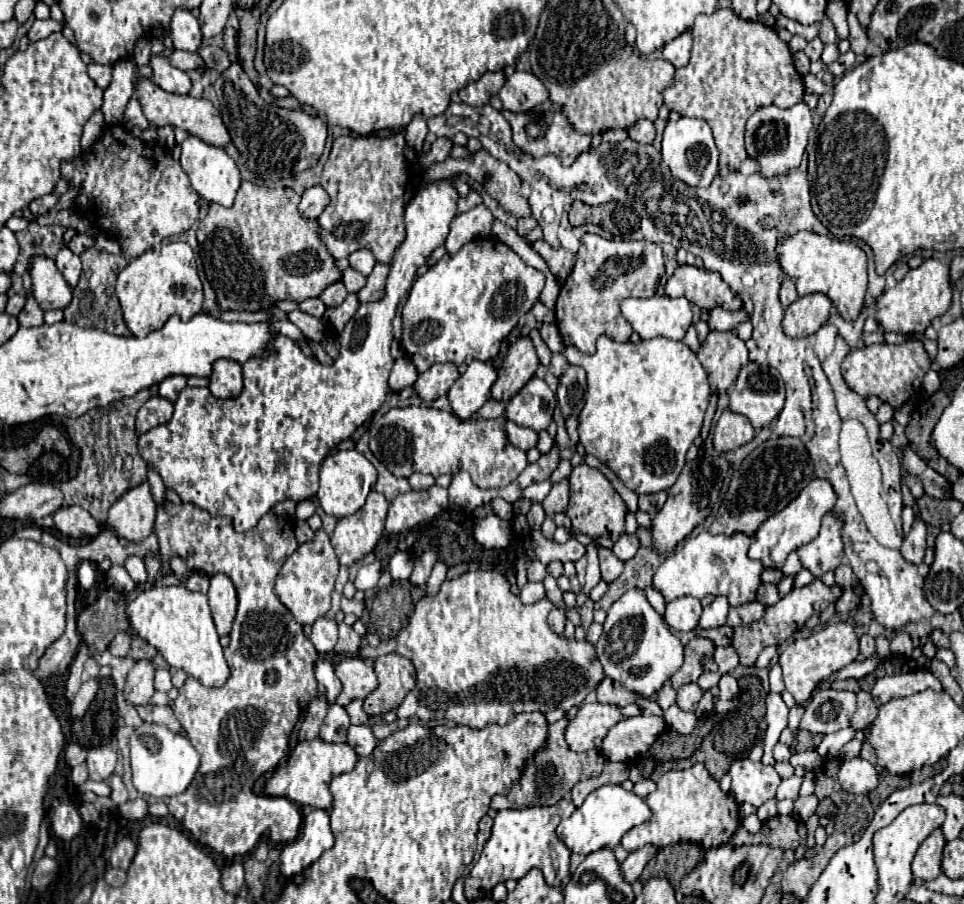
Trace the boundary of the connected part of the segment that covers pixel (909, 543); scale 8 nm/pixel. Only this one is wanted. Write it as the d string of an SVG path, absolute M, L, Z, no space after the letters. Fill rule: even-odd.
M917 514L915 522L913 522L913 528L911 528L911 532L907 534L907 538L903 540L903 546L901 546L903 558L913 562L913 564L919 564L923 560L923 556L925 556L925 550L927 550L925 540L927 540L927 524Z

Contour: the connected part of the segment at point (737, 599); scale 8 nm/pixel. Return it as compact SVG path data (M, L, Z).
M701 532L697 538L685 540L679 552L669 554L653 576L653 588L661 590L665 602L671 602L681 596L703 598L707 594L727 596L731 606L743 606L757 600L757 590L763 584L761 572L765 570L761 562L747 558L747 550L753 542L753 534L709 534Z

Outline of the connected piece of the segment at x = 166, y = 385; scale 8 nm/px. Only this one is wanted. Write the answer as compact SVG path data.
M169 376L159 384L159 396L175 402L179 392L187 386L187 378L185 376Z

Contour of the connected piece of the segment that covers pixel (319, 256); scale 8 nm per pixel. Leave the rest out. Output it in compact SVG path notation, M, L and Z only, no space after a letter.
M243 182L231 208L219 204L209 206L209 214L199 222L197 240L205 276L217 294L217 306L221 310L257 312L277 304L279 300L303 302L319 296L329 284L341 278L333 256L317 238L317 222L307 220L297 212L299 200L301 196L291 188L265 188Z

